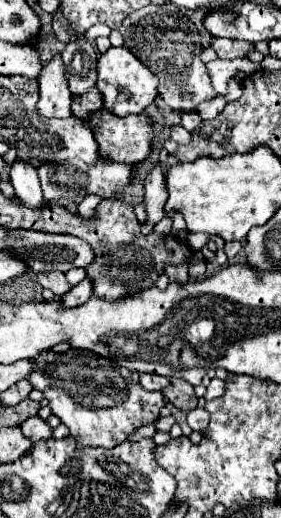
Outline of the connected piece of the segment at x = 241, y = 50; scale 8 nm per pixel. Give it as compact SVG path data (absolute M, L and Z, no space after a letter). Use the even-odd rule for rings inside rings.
M211 38L211 46L219 58L227 58L227 60L243 58L247 52L255 50L253 44L245 40L231 40L231 38Z

